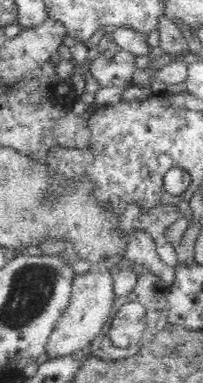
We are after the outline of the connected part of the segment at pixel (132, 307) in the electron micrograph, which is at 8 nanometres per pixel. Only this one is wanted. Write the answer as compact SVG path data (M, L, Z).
M130 301L122 305L110 320L112 345L118 348L136 345L143 338L147 318L147 308L141 303Z

